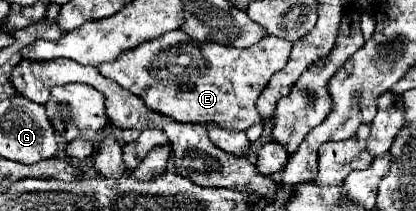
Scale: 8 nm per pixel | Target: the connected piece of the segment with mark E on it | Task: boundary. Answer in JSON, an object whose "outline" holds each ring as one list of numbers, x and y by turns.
{"outline":[[173,30,121,52,113,62,97,70,115,80,121,88,139,96,151,110,181,122,213,120,229,130,247,130,263,122,257,110,257,98,265,90,269,76,285,66,291,42,275,36,263,36,249,48,229,48,215,42,199,42,185,32]]}

